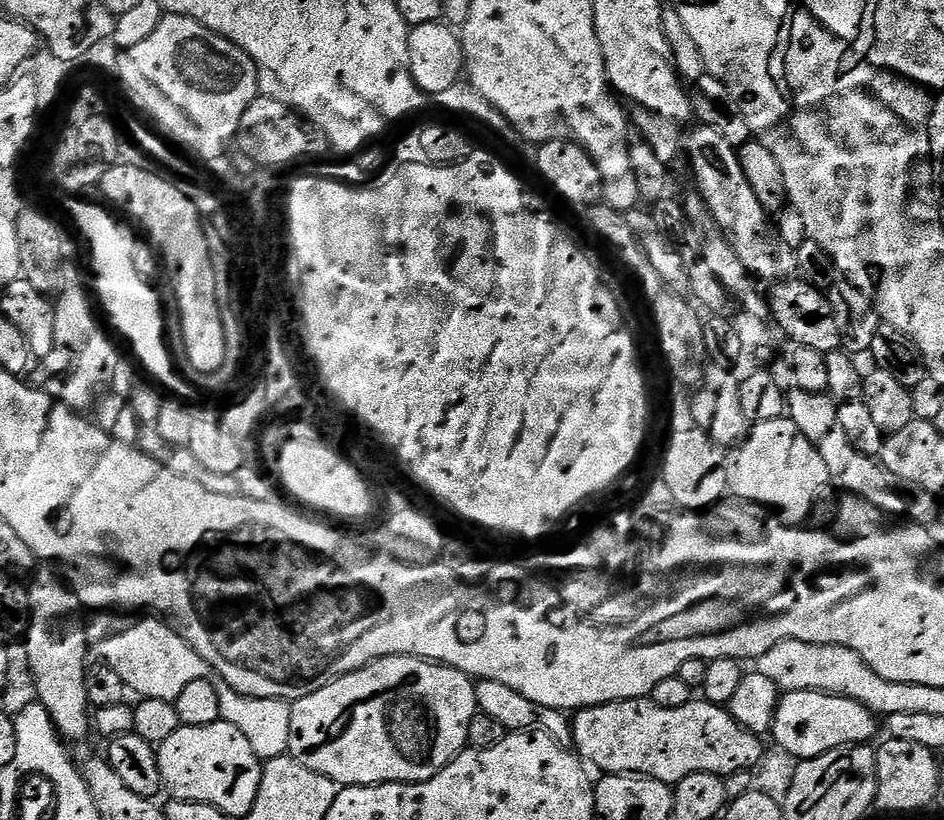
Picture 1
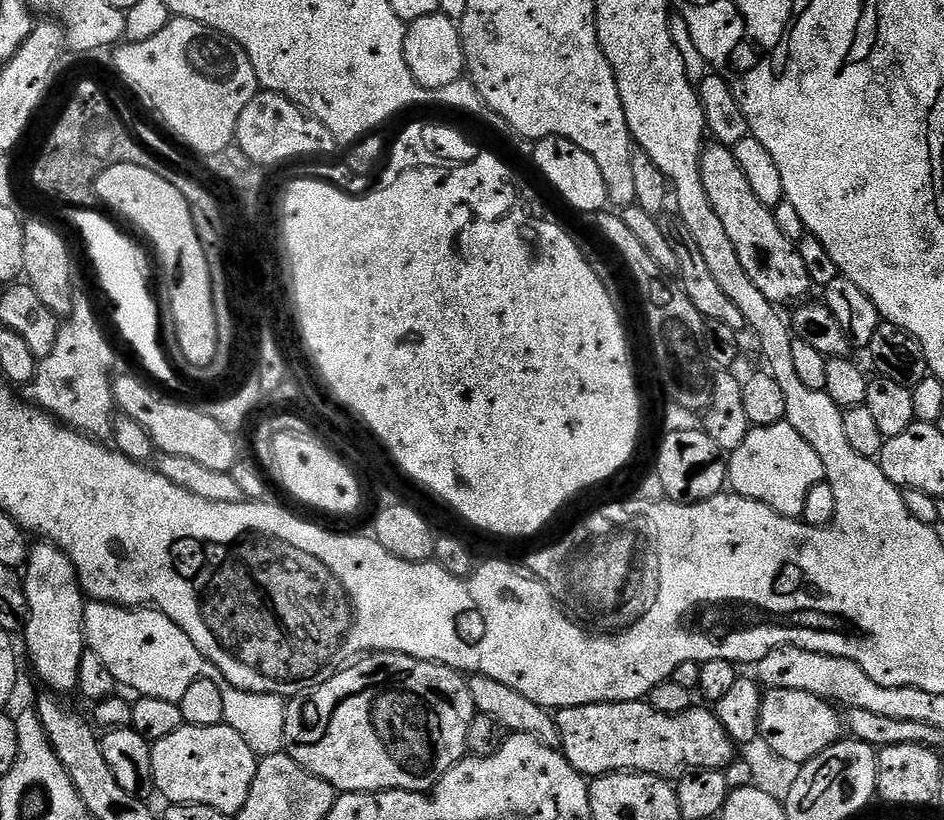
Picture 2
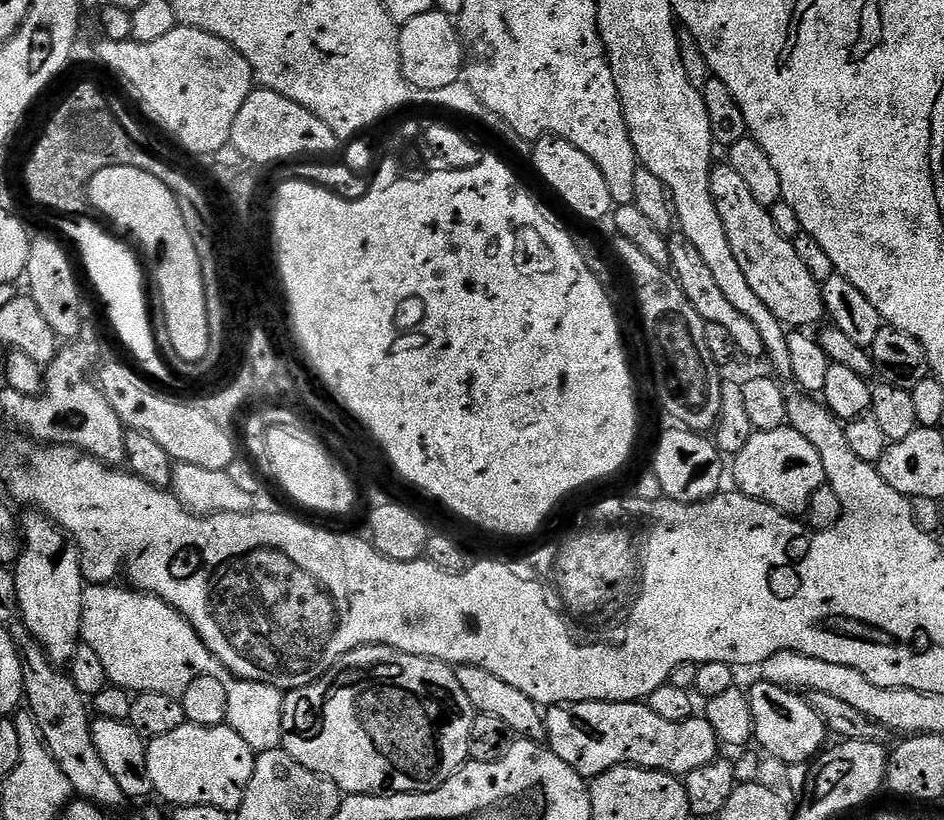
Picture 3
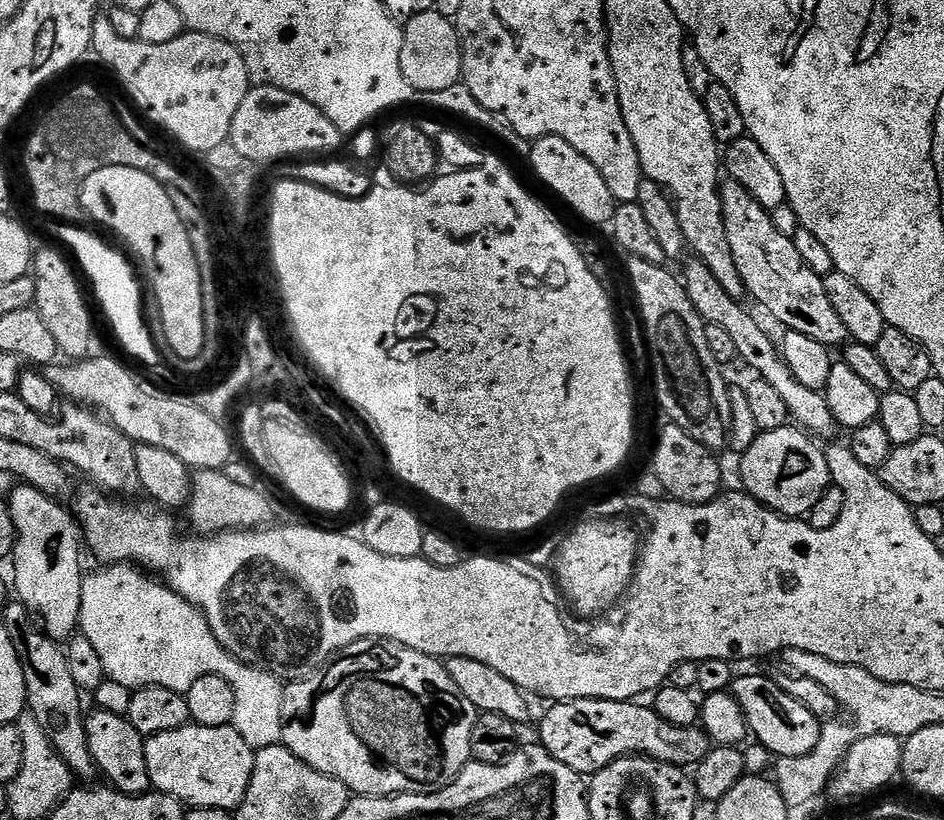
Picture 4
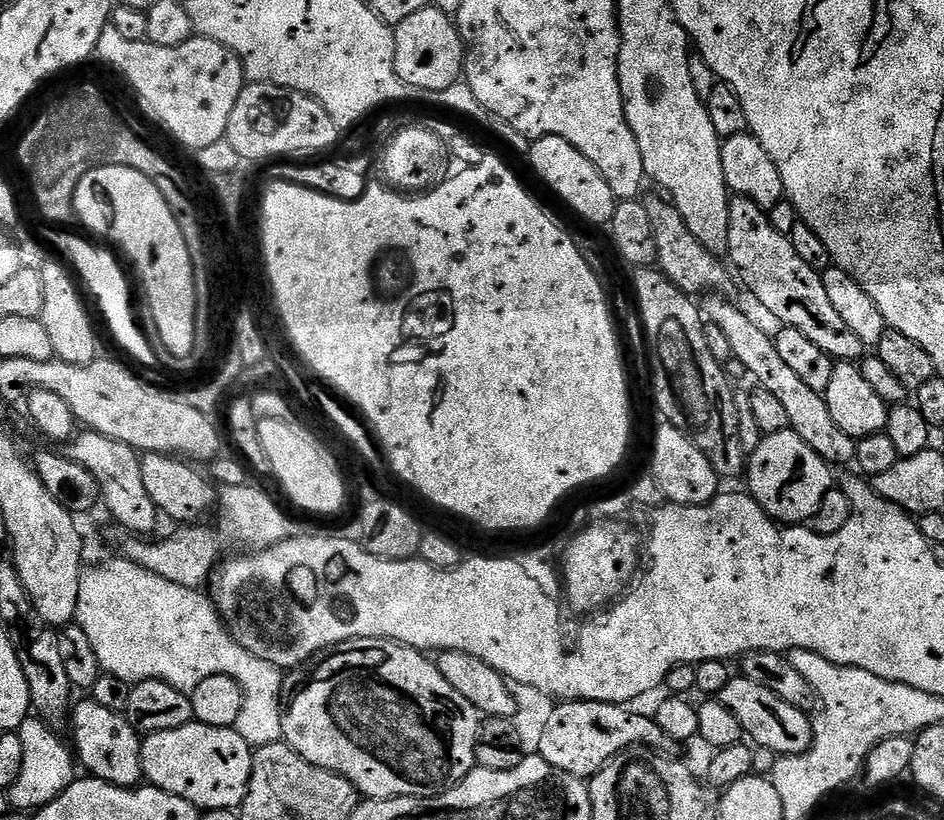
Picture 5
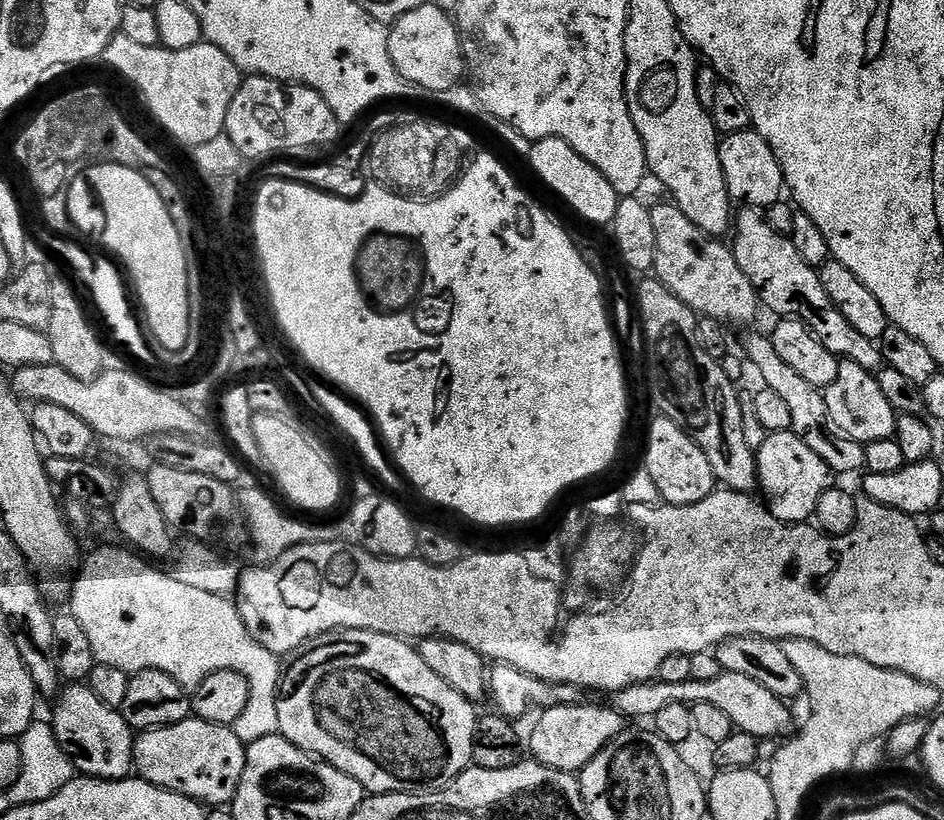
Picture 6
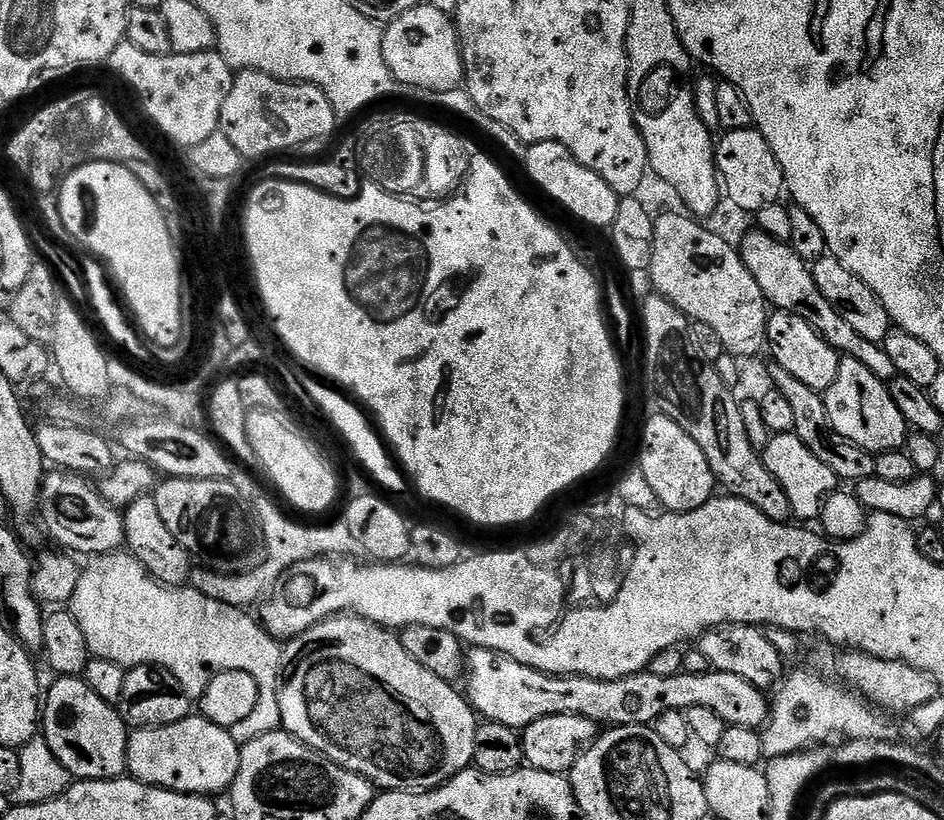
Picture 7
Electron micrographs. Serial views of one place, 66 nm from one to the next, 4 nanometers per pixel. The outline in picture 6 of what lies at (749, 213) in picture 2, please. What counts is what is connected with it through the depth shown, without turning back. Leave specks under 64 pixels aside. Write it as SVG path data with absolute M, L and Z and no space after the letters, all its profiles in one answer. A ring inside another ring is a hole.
M741 207L734 216L734 232L735 228L736 237L730 240L732 253L738 266L742 266L742 274L746 274L755 286L761 305L766 310L768 308L780 318L800 319L827 350L840 359L854 361L871 372L883 367L879 345L846 322L823 289L819 271L802 259L791 238L776 232L774 226L768 224L767 215L761 209Z

